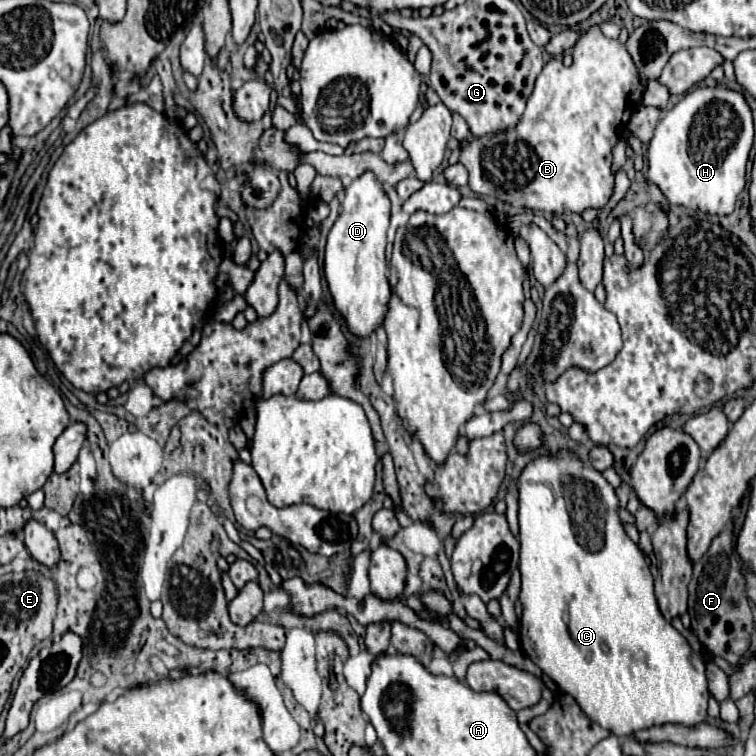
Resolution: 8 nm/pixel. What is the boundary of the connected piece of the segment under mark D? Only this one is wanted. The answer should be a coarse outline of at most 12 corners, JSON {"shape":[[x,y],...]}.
{"shape":[[366,170],[346,188],[324,254],[356,336],[386,314],[390,200]]}

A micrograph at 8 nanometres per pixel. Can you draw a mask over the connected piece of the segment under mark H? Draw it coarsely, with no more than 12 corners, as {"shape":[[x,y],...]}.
{"shape":[[698,86],[648,144],[646,180],[672,204],[732,214],[752,110]]}

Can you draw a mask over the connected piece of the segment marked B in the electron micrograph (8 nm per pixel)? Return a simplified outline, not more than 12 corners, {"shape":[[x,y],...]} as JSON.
{"shape":[[598,26],[546,62],[514,130],[460,142],[516,208],[608,202],[648,78]]}

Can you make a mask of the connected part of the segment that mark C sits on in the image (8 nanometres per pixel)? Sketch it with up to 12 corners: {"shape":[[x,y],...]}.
{"shape":[[518,478],[520,644],[616,736],[706,720],[614,486]]}

